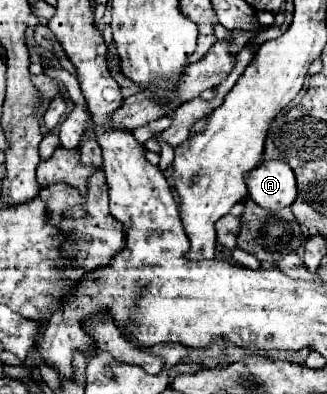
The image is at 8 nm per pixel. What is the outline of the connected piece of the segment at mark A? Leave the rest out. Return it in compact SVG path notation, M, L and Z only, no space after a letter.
M281 160L261 162L247 174L249 198L269 212L277 212L293 204L297 196L297 182L293 170Z

